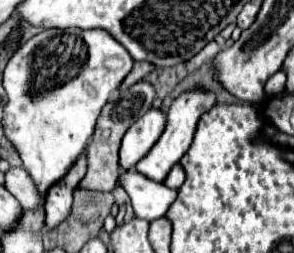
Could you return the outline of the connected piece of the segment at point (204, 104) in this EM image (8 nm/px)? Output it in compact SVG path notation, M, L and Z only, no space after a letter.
M202 89L182 93L182 95L170 105L170 111L168 111L168 115L166 115L164 133L160 135L160 139L156 141L156 145L148 151L148 155L136 163L136 171L142 173L144 177L156 181L156 183L164 183L168 171L170 171L170 169L182 159L182 155L190 149L190 143L192 143L194 133L196 133L196 123L198 123L198 119L200 119L202 113L206 113L214 103L216 103L214 93L208 93L208 91L202 91Z

